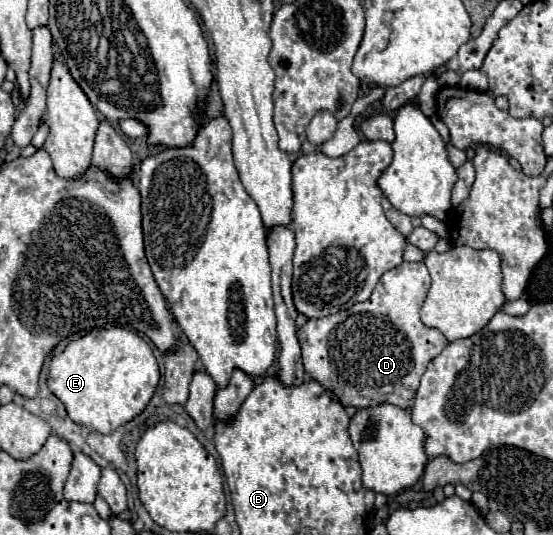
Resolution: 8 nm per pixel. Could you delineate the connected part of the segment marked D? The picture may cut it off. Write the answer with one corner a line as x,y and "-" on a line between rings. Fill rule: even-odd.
402,262
398,268
382,274
372,296
366,302
354,304
348,310
336,312
326,318
308,320
298,328
298,342
302,348
302,364
306,374
320,382
326,390
332,390
344,406
368,408
374,404
390,402
398,408
412,408
414,394
420,378
430,360
434,360
448,344
446,336
436,328
426,328
420,320
420,308
430,288
430,274
424,262

